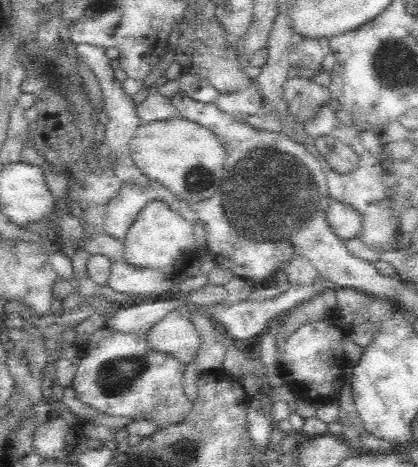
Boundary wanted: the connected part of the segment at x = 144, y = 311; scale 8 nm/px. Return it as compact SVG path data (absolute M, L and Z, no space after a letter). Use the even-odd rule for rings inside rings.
M170 300L140 304L140 306L116 308L116 313L104 324L110 330L118 332L140 332L144 328L152 328L154 323L168 316L178 304Z

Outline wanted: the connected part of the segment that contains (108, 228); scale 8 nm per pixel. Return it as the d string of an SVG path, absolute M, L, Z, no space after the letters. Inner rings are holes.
M150 180L148 188L139 184L122 185L118 194L105 204L103 231L108 236L123 241L138 213L146 206L147 202L154 199L164 200L168 208L175 210L194 226L199 221L198 213L190 208L186 202L174 198L166 187Z

